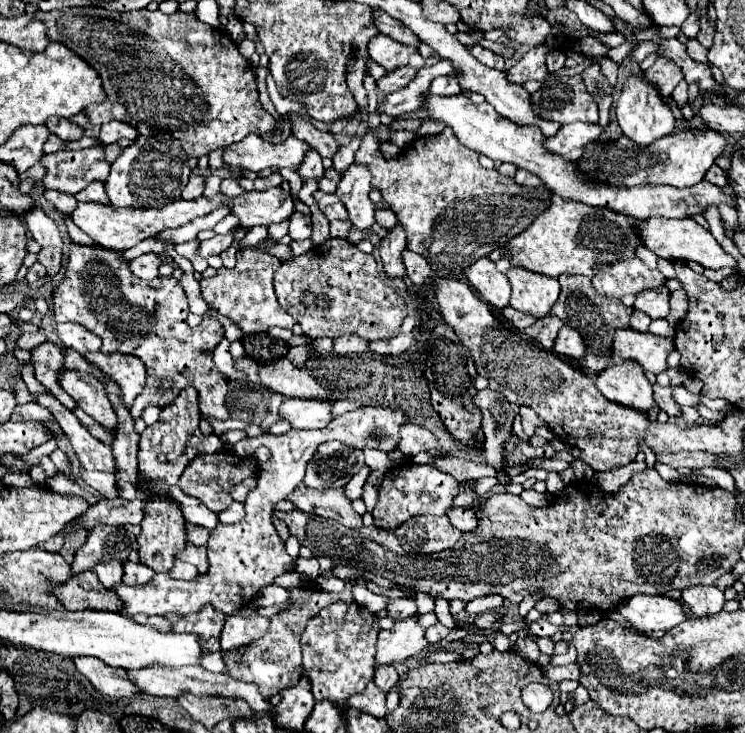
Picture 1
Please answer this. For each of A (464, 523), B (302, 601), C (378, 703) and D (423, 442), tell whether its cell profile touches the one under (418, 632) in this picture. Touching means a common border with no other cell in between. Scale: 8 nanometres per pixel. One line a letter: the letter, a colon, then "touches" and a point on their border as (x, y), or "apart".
A: apart
B: apart
C: apart
D: apart

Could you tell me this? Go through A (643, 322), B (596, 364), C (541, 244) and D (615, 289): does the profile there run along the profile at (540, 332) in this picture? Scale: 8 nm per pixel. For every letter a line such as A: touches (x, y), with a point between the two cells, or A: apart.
A: apart
B: touches (558, 318)
C: apart
D: apart

